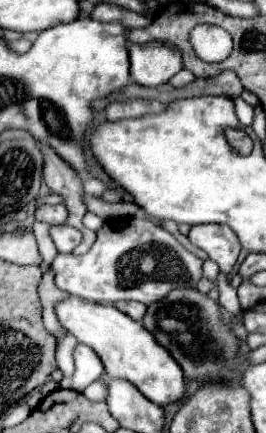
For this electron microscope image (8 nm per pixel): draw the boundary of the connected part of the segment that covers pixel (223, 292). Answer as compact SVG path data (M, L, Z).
M224 274L218 276L218 302L224 310L228 310L232 316L238 316L240 314L240 304L238 304L238 296L236 296L236 288L230 286L228 278Z

